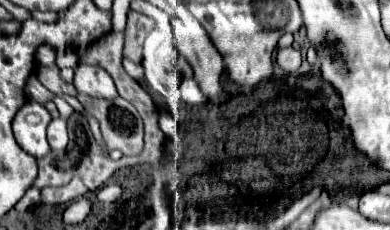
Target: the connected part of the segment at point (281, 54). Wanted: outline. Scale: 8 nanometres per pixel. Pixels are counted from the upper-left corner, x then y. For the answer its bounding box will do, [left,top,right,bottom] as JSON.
[276,48,302,72]

